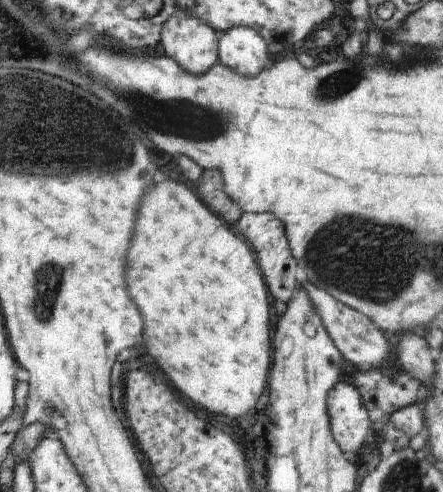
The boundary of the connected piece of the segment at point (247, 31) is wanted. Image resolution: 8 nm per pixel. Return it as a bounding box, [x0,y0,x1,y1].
[218,26,271,76]

